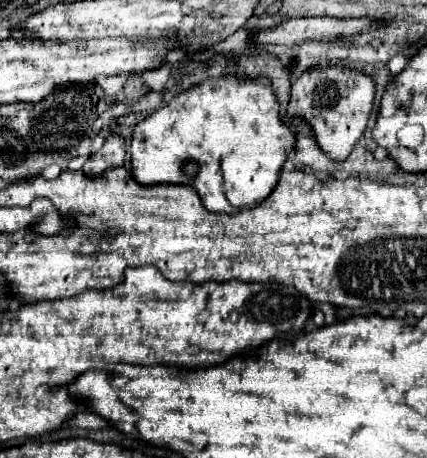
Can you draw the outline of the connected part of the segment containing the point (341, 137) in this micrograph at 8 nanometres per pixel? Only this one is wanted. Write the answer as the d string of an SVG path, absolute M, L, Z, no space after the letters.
M332 65L332 67L310 67L294 83L288 103L288 115L302 115L314 129L314 137L324 153L336 161L344 161L370 119L374 101L374 79L358 69Z

